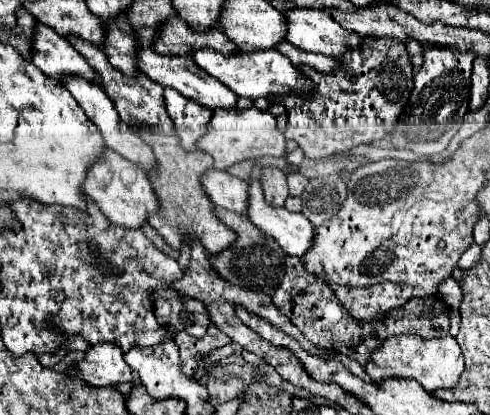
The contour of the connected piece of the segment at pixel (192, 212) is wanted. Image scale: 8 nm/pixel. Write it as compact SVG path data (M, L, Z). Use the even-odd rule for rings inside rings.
M147 131L141 137L153 147L159 163L157 173L151 173L149 179L155 193L159 195L161 209L157 215L151 217L149 223L163 235L167 245L175 251L181 251L181 245L185 241L183 237L187 235L187 231L193 233L203 243L209 255L219 255L231 249L237 241L237 235L223 221L219 221L219 217L215 217L215 205L211 205L211 199L203 193L203 185L201 185L203 173L211 169L211 157L207 157L207 153L203 151L183 149L177 137L163 137Z

